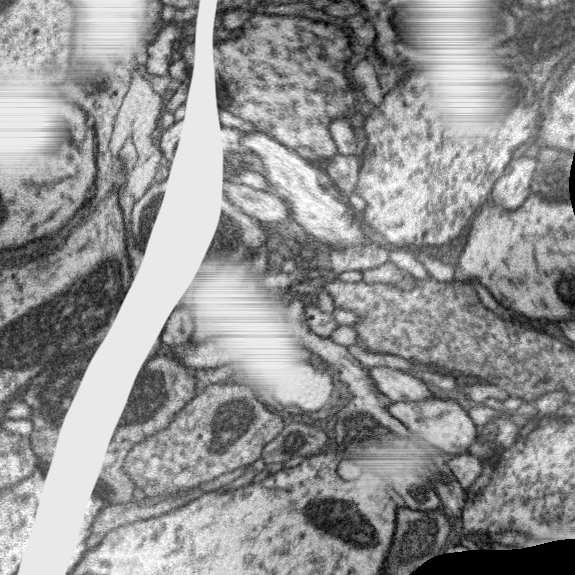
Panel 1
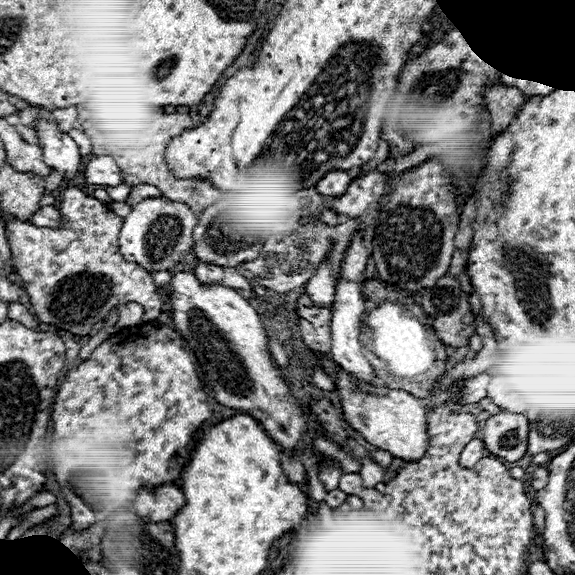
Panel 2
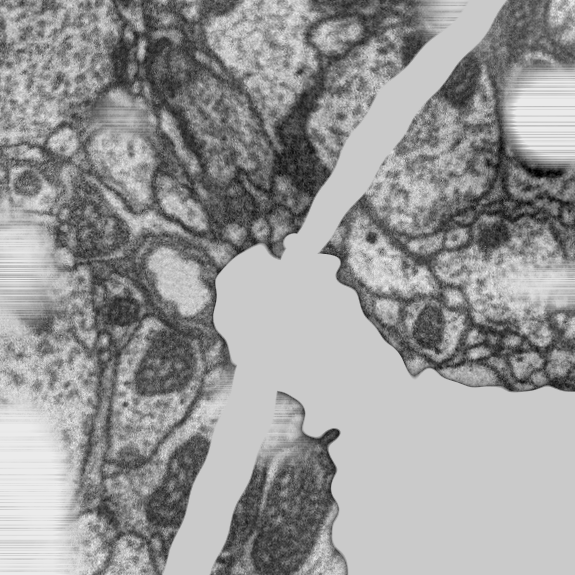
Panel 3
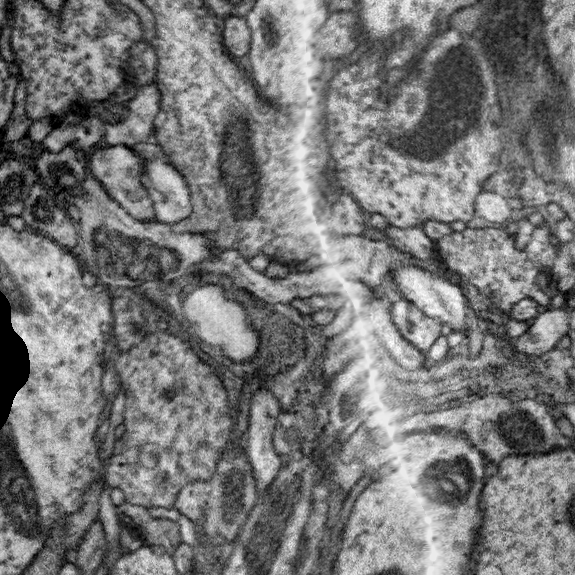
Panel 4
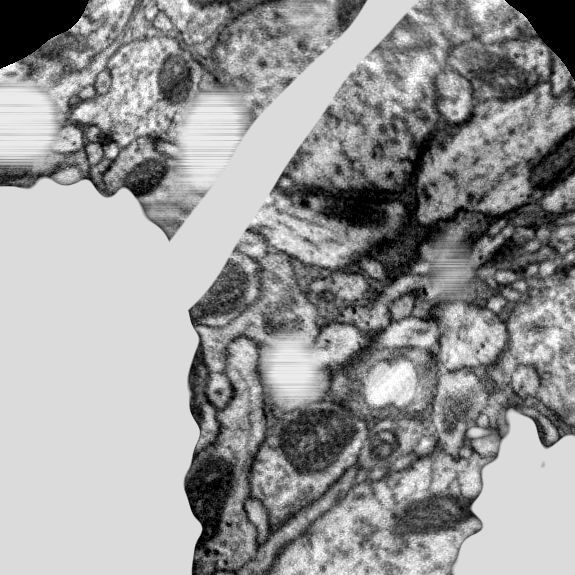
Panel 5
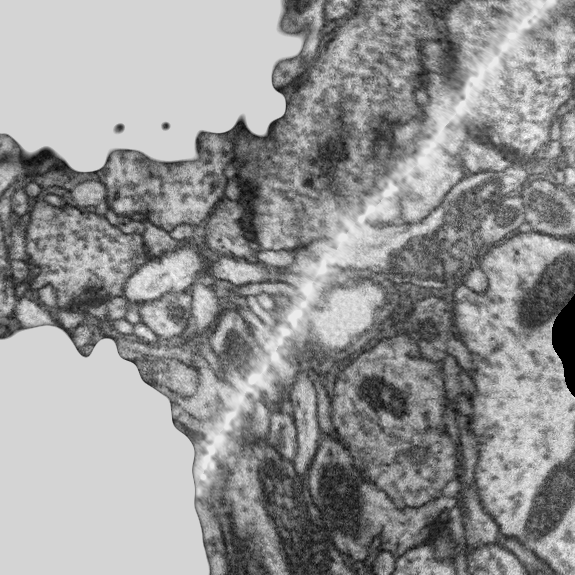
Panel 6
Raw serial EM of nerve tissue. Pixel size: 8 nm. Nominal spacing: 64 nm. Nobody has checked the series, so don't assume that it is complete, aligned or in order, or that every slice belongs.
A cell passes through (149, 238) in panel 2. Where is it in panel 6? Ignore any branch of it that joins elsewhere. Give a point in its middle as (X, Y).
(169, 317)

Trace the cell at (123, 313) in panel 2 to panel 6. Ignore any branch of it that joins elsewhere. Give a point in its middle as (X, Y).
(155, 241)

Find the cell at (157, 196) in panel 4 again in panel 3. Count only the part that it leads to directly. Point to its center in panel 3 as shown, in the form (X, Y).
(174, 200)

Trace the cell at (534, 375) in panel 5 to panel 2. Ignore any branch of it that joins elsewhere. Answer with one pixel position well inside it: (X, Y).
(469, 456)

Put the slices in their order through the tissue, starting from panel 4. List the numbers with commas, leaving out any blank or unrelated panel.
4, 6, 1, 3, 5, 2

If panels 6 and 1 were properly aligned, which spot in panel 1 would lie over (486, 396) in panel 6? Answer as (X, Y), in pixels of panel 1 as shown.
(236, 505)

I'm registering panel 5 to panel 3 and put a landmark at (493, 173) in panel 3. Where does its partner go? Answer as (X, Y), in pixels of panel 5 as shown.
(220, 34)

